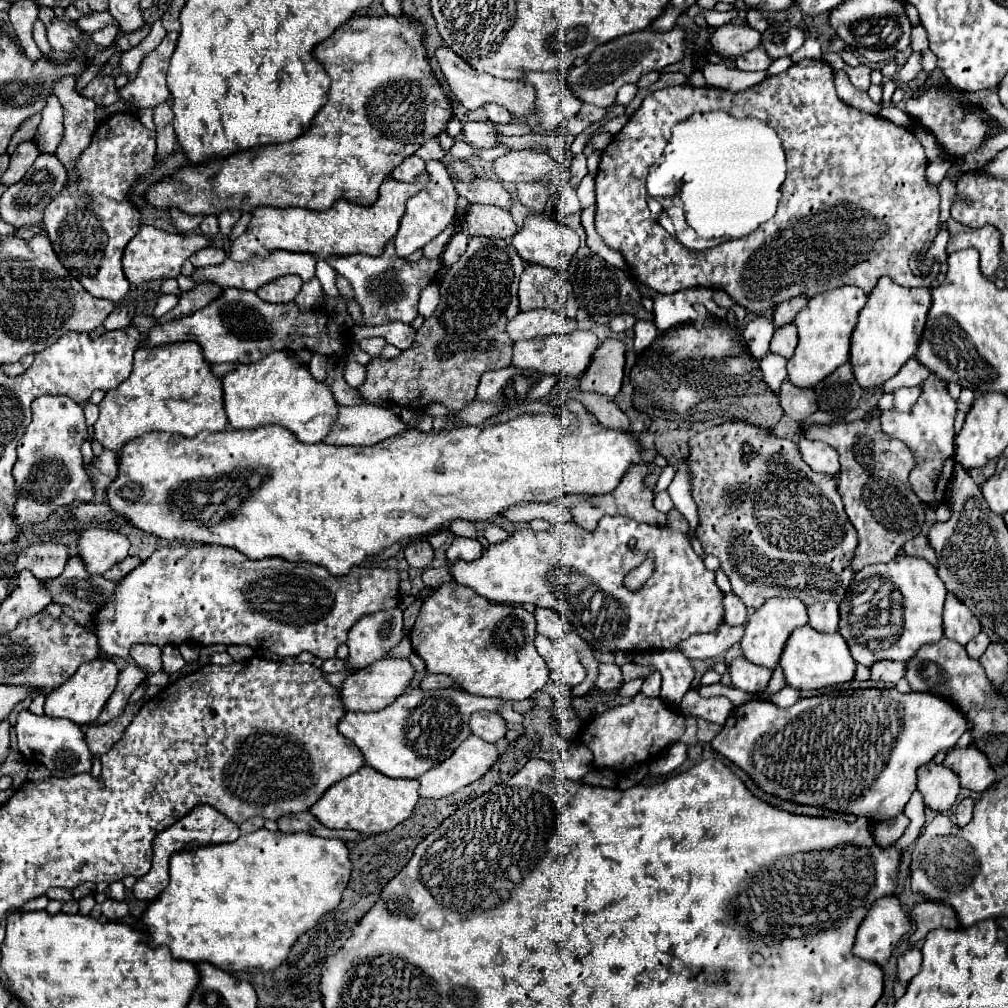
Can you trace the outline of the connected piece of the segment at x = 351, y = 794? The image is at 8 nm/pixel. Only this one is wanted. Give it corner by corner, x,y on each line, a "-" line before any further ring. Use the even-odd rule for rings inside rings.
365,765
351,777
331,785
325,797
311,807
311,813
329,829
353,829
363,835
387,833
399,823
403,823
419,799
417,779
391,779

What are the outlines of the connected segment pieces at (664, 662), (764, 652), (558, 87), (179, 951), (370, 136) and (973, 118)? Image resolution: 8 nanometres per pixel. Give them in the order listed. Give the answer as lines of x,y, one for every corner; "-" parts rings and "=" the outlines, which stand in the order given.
663,649
663,651
651,651
649,653
641,653
633,657
635,663
639,665
653,665
659,669
659,673
663,675
663,687
661,687
661,699
669,705
669,707
679,707
683,695
689,691
691,681
695,677
695,669
691,665
691,661
675,649
=
795,597
767,599
759,609
755,609
755,613
751,615
751,619
745,625
745,635
743,635
743,641
741,641
743,657
749,659
755,665
775,669
789,635
793,633
793,629
803,627
803,625
807,625
807,607
803,605
803,601
799,601
=
549,71
549,73
527,73
525,81
535,85
537,91
537,117
543,129
551,131
567,123
573,115
579,113
581,101
567,89
567,71
=
259,829
251,835
241,835
233,843
205,845
173,853
169,885
149,903
147,911
141,915
141,923
147,939
155,945
169,947
175,959
191,963
207,961
227,973
251,969
271,971
287,959
291,945
309,931
323,913
329,913
339,905
349,875
349,849
341,839
=
405,13
401,17
353,15
343,27
315,47
315,57
331,77
331,89
329,101
315,115
307,133
287,143
263,145
203,165
183,167
177,175
159,181
147,193
149,203
157,209
179,207
189,215
217,215
227,209
245,213
257,207
303,207
325,211
339,199
347,199
361,207
373,205
379,197
379,185
391,175
395,165
411,157
423,141
443,133
453,115
451,101
431,71
423,45
423,31
423,23
415,23
415,19
=
931,87
931,89
927,89
923,95
909,99
909,101
907,101
907,113
909,113
919,125
923,125
925,129
929,129
929,131
937,137
939,145
941,145
949,155
953,155
953,157
965,155
967,151
971,151
971,149
979,147
979,145
983,145
987,131
993,129
991,121
987,121
981,111
971,111
971,109
961,107
959,95
955,95
953,91
947,91
947,89
943,89
943,87
939,87
939,89

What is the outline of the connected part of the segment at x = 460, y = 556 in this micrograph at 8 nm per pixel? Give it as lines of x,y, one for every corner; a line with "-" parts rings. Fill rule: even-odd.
455,537
455,541
447,549
447,563
453,565
455,561
475,561
483,553
483,547
477,539

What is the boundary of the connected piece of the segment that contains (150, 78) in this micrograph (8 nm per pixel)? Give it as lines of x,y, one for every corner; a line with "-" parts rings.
177,31
167,33
161,45
143,59
135,81
119,89
123,101
133,103
135,107
157,107
159,103
165,103
169,99
165,75
177,45
177,37
179,37

